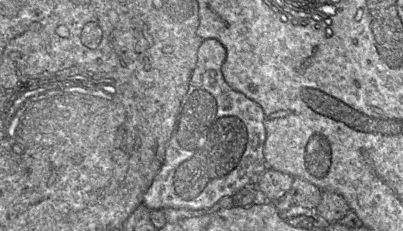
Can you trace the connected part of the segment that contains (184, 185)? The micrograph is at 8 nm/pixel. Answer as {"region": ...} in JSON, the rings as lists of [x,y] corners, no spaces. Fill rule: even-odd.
{"region":[[[205,39],[200,45],[197,53],[196,66],[192,72],[188,91],[182,101],[180,112],[177,118],[177,122],[173,131],[173,134],[167,144],[164,161],[162,166],[157,173],[156,177],[153,179],[152,184],[146,190],[143,195],[142,204],[148,209],[165,209],[165,208],[187,208],[192,210],[199,210],[210,208],[216,204],[224,196],[233,196],[240,189],[244,188],[246,185],[257,183],[260,176],[267,169],[265,162],[263,148],[266,139],[266,130],[264,126],[264,112],[261,106],[250,98],[246,97],[243,93],[232,89],[228,83],[225,81],[222,74],[222,64],[226,57],[226,50],[224,46],[216,39]]]}

